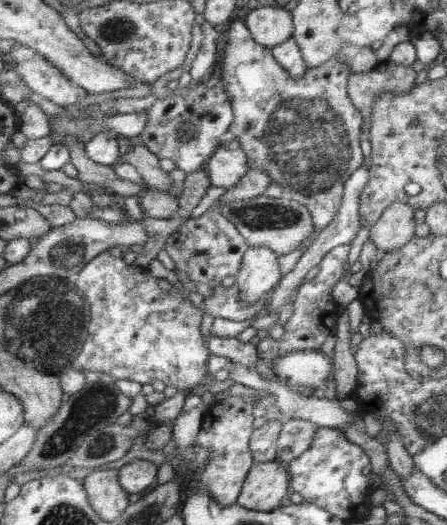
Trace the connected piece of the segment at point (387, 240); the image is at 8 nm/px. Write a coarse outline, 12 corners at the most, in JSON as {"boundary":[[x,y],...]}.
{"boundary":[[394,202],[369,228],[384,252],[401,249],[415,235],[417,211]]}

